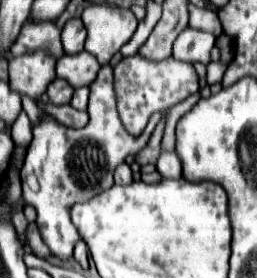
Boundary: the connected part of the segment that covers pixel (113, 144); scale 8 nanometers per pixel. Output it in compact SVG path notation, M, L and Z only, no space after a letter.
M102 66L98 78L90 84L90 102L88 102L90 122L88 126L76 130L66 128L50 114L42 114L40 122L32 126L32 144L28 146L24 166L22 166L22 200L36 208L38 228L52 250L54 256L66 260L72 256L72 250L80 238L78 230L70 220L70 208L76 202L88 202L96 194L114 186L114 170L128 156L138 154L150 140L156 124L162 120L162 114L156 112L142 136L134 138L122 126L116 112L116 94L114 94L114 76L110 66Z

